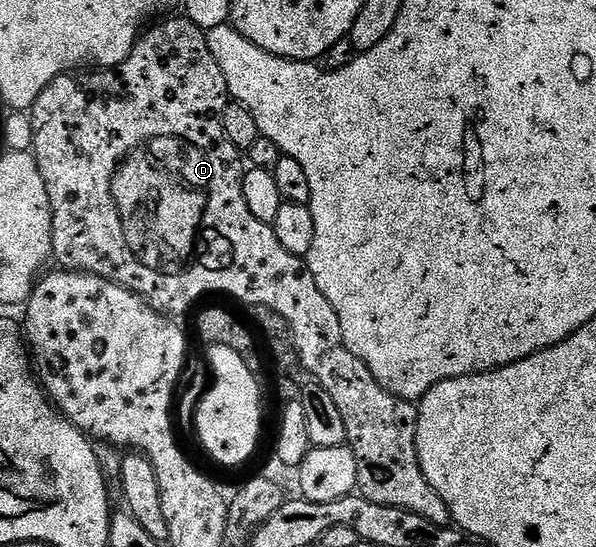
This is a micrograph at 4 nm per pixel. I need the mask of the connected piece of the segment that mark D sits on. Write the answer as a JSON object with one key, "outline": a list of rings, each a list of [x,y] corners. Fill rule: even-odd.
{"outline":[[[179,17],[172,18],[169,22],[154,27],[153,30],[145,29],[137,38],[136,47],[133,48],[131,56],[120,66],[97,69],[95,71],[97,74],[80,74],[81,72],[60,74],[42,91],[38,100],[32,105],[30,111],[32,120],[31,153],[36,156],[36,163],[40,169],[42,180],[46,184],[46,196],[50,200],[50,208],[52,209],[52,258],[55,261],[60,261],[57,263],[65,270],[80,270],[83,274],[97,274],[122,288],[136,291],[159,314],[165,316],[177,316],[176,314],[186,313],[203,294],[208,294],[211,290],[216,294],[229,294],[230,297],[245,302],[249,308],[257,306],[274,308],[274,312],[278,312],[278,316],[282,316],[286,320],[286,324],[290,324],[296,347],[300,353],[301,367],[307,373],[309,370],[313,374],[311,377],[327,392],[330,392],[331,399],[338,406],[348,433],[346,445],[354,452],[354,456],[358,460],[359,493],[363,494],[366,500],[374,500],[374,504],[386,504],[390,508],[402,508],[410,512],[418,512],[418,516],[426,516],[426,520],[430,520],[434,524],[439,526],[449,525],[452,522],[452,517],[446,508],[446,504],[442,504],[442,496],[438,496],[438,492],[434,492],[434,488],[430,488],[426,476],[422,476],[422,468],[418,460],[418,448],[416,447],[416,433],[418,432],[417,403],[407,402],[405,398],[399,398],[390,392],[386,392],[386,388],[382,388],[382,384],[378,384],[374,380],[370,368],[366,368],[366,364],[362,364],[362,360],[358,360],[358,356],[354,356],[354,352],[345,348],[338,312],[334,312],[330,300],[326,300],[326,296],[322,296],[322,292],[318,292],[318,284],[314,284],[314,276],[310,276],[307,261],[299,254],[286,252],[286,248],[282,248],[282,243],[278,241],[278,236],[274,236],[274,228],[271,224],[257,220],[250,213],[250,208],[246,208],[246,196],[242,196],[242,180],[244,179],[246,162],[240,149],[234,144],[230,144],[230,140],[220,123],[224,115],[224,108],[230,101],[226,88],[226,76],[222,76],[222,68],[218,68],[218,64],[210,52],[207,33],[200,30],[198,24],[194,24],[188,17]],[[136,142],[144,142],[144,146],[132,150],[135,148]],[[121,161],[125,164],[132,164],[132,166],[136,164],[136,176],[164,176],[164,210],[160,210],[164,216],[156,216],[156,224],[160,222],[162,228],[156,226],[154,230],[162,230],[164,240],[168,242],[166,252],[158,254],[166,260],[168,266],[162,266],[156,260],[158,258],[156,254],[154,254],[154,260],[150,258],[150,262],[138,260],[138,256],[134,256],[134,252],[126,244],[126,232],[122,228],[118,204],[114,204],[114,192],[112,191],[112,177],[114,172],[120,168]]]}

